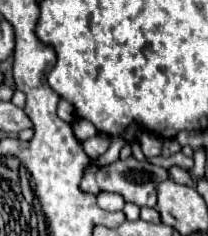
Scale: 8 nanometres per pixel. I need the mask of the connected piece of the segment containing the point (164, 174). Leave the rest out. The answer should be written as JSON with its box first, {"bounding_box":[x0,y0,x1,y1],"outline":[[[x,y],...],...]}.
{"bounding_box":[81,156,169,208],"outline":[[[129,156],[127,160],[117,160],[113,162],[111,166],[103,168],[103,170],[97,170],[95,164],[91,164],[85,172],[85,178],[81,182],[81,188],[85,192],[91,192],[91,194],[97,194],[101,190],[107,190],[107,192],[117,192],[121,194],[127,202],[133,202],[137,206],[149,206],[149,208],[155,208],[157,204],[157,184],[169,180],[169,170],[167,168],[161,168],[161,166],[155,166],[151,162],[137,162],[133,156]]]}

